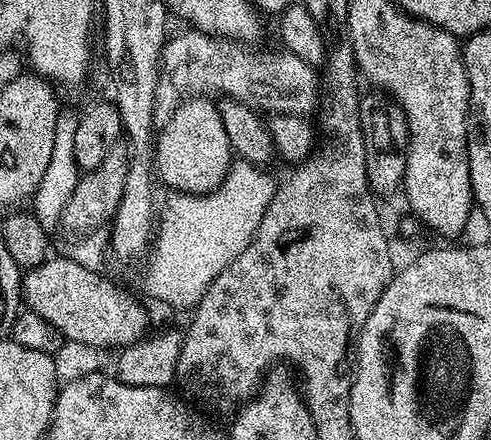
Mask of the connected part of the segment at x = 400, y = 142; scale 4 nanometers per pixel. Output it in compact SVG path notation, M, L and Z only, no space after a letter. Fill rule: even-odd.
M367 93L361 95L359 104L359 121L363 129L365 142L365 168L367 181L374 196L393 195L402 190L407 169L409 152L409 126L403 109L384 93Z

